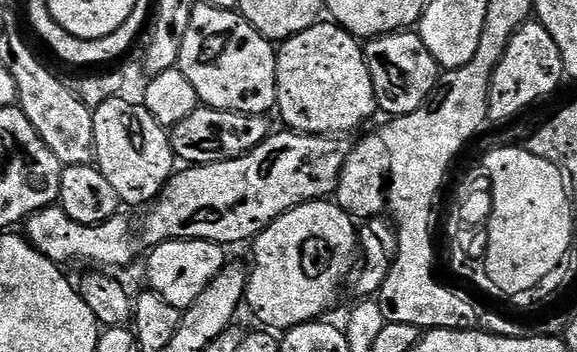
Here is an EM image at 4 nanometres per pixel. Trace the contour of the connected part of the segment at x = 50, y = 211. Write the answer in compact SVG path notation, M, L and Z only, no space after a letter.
M59 204L50 205L46 209L39 209L35 215L29 217L26 222L26 240L31 243L42 255L46 255L46 259L55 261L61 267L68 267L71 261L85 261L86 264L92 265L88 267L99 267L104 271L113 271L112 269L120 269L123 265L128 265L136 257L136 241L138 245L138 233L132 230L130 222L124 218L124 215L117 215L103 221L101 225L83 225L82 223L74 223L74 219L70 219L70 215L66 215L66 211L61 209Z

